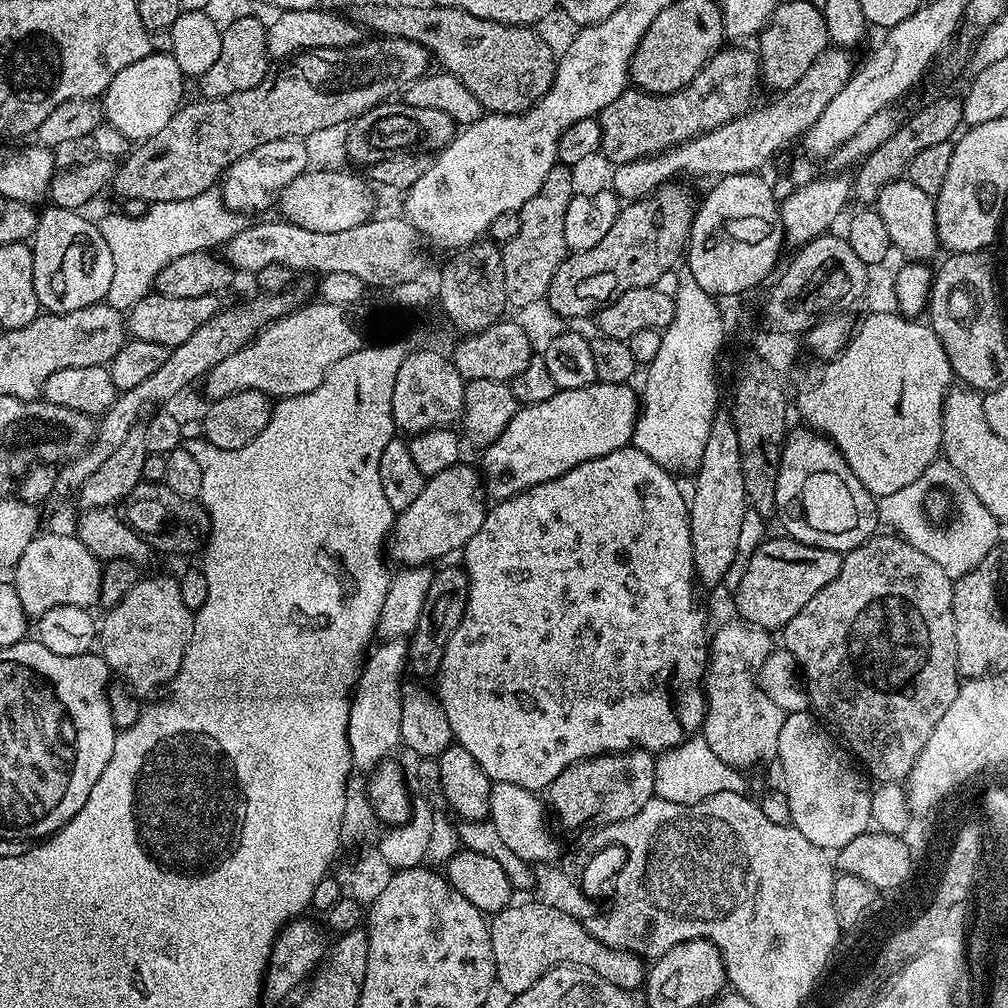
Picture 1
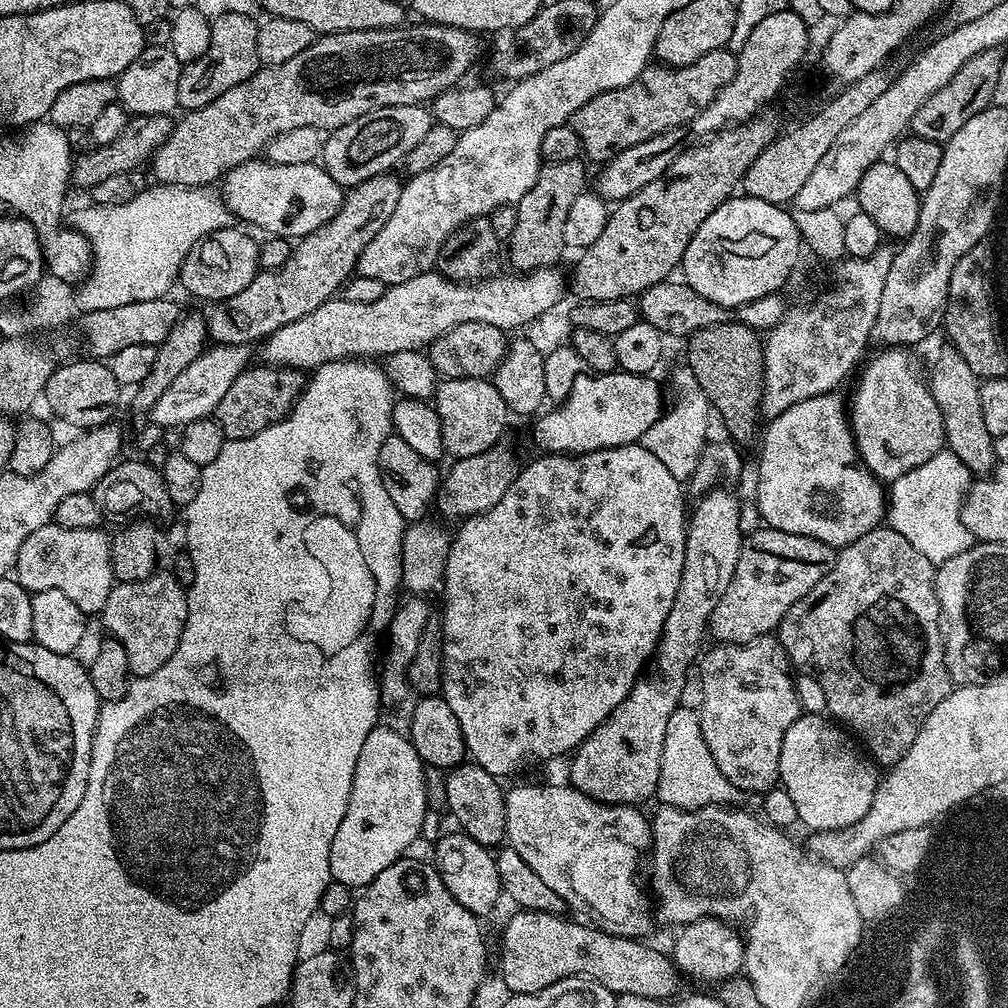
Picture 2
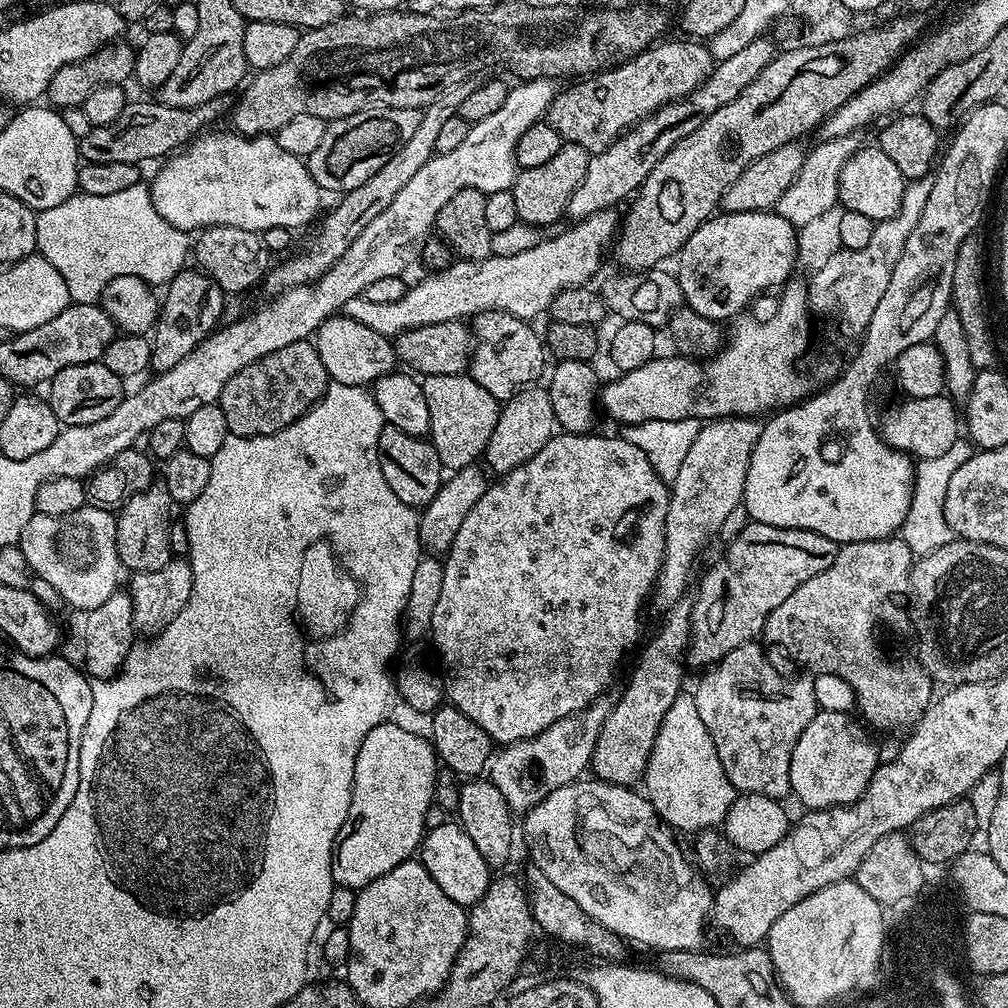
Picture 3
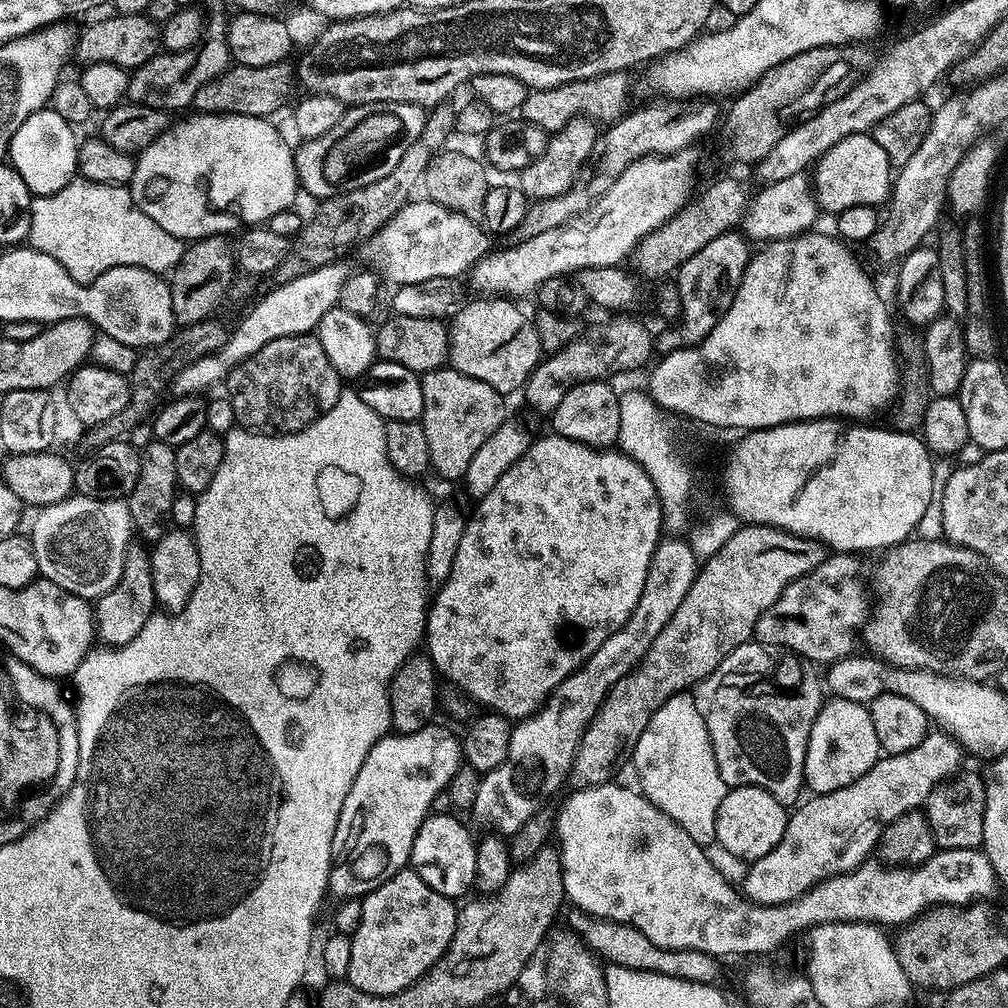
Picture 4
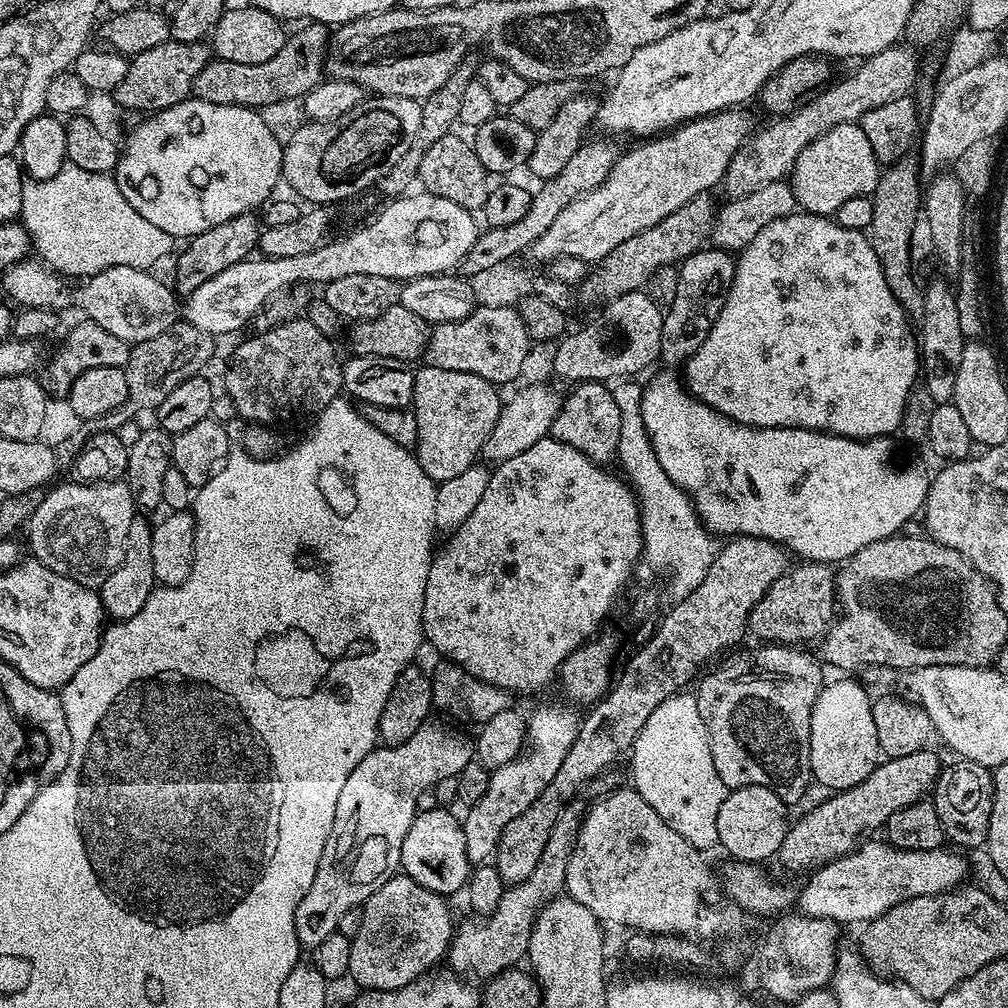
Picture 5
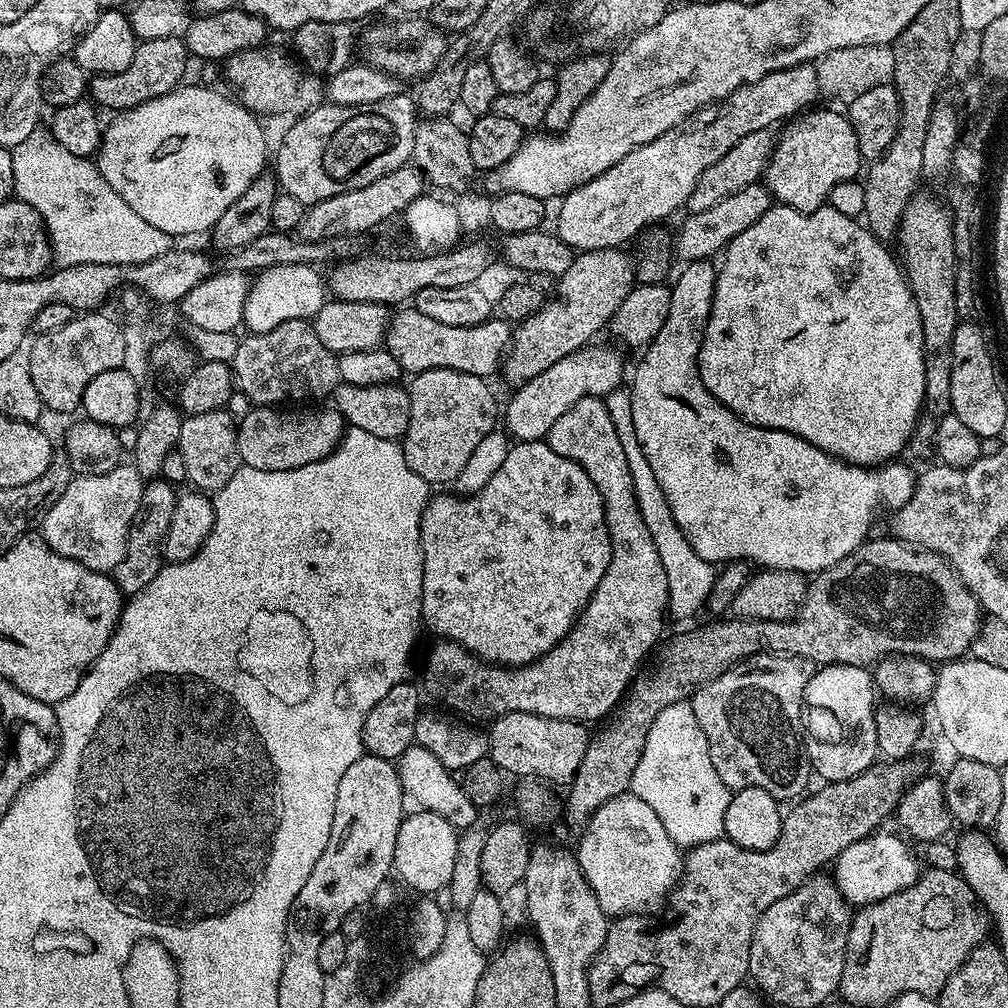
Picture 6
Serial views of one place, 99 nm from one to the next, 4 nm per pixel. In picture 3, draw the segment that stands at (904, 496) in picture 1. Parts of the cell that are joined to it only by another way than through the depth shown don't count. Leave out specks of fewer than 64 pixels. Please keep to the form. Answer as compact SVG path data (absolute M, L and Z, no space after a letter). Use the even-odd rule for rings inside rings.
M966 438L956 440L941 457L917 461L913 473L911 508L907 512L900 537L910 546L913 555L928 555L954 538L954 533L945 518L945 500L951 475L974 455L974 446Z

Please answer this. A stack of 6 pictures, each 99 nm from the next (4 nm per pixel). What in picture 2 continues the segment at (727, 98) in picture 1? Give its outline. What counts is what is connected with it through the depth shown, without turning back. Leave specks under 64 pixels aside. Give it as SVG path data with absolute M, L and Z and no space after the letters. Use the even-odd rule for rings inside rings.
M719 48L681 68L649 66L633 84L618 90L606 90L590 98L590 102L575 112L570 121L574 134L580 139L583 155L589 161L607 162L622 150L646 142L646 138L689 124L699 112L706 110L706 106L710 106L710 102L714 102L726 82L734 78L736 58L735 51Z

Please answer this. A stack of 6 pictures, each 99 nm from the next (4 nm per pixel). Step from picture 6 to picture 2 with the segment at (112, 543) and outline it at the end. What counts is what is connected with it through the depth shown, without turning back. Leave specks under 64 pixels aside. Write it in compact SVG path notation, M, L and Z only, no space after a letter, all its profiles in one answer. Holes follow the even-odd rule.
M55 522L34 530L34 534L30 534L26 542L22 542L22 550L18 550L14 569L16 583L21 584L29 594L42 590L66 594L85 614L103 613L106 598L110 598L114 577L112 575L112 541L107 531L105 533L100 531L99 527L70 530Z

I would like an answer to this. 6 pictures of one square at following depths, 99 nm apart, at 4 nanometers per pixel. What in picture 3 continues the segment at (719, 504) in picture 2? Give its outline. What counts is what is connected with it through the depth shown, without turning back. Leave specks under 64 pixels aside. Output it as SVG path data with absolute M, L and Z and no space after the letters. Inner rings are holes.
M685 598L674 605L652 641L644 649L639 649L640 657L628 676L628 685L620 697L615 697L612 713L598 734L590 765L595 779L625 786L636 786L643 781L662 718L666 718L666 710L674 706L674 698L682 695L683 688L680 687L684 684L688 639L692 629L692 603L691 599Z

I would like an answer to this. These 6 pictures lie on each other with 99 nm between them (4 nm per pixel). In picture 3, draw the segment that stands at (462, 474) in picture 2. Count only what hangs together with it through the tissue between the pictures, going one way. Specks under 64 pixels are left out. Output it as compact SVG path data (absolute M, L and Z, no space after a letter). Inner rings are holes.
M547 387L521 388L509 400L503 401L498 414L498 426L494 426L494 434L490 434L490 442L484 447L483 467L489 473L497 472L497 477L503 478L506 473L513 472L534 458L534 454L538 454L538 450L542 450L542 446L552 439L557 428L554 406L548 397Z

